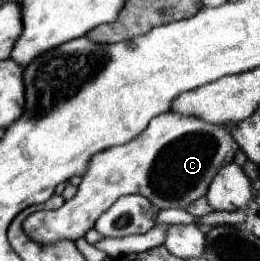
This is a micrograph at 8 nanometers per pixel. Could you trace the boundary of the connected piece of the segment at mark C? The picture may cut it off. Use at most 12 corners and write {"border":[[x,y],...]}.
{"border":[[157,115],[99,151],[75,197],[31,213],[39,245],[77,241],[121,195],[185,209],[239,149],[227,127]]}

